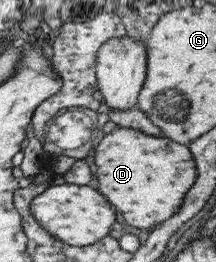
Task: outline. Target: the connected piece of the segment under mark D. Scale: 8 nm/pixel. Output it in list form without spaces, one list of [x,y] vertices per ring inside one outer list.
[[[119,128],[104,134],[102,139],[95,141],[92,150],[92,159],[96,164],[96,176],[98,176],[98,188],[100,194],[106,196],[106,200],[114,206],[116,212],[126,220],[126,224],[134,228],[150,228],[158,222],[164,222],[170,218],[178,206],[182,204],[184,194],[190,190],[196,180],[196,167],[187,145],[180,148],[176,142],[172,142],[165,136],[148,136],[130,128]]]

